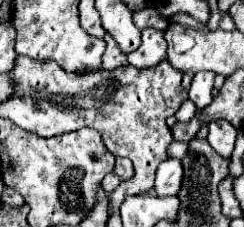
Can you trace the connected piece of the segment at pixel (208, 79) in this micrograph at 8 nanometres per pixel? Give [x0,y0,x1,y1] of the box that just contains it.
[188,72,214,110]

